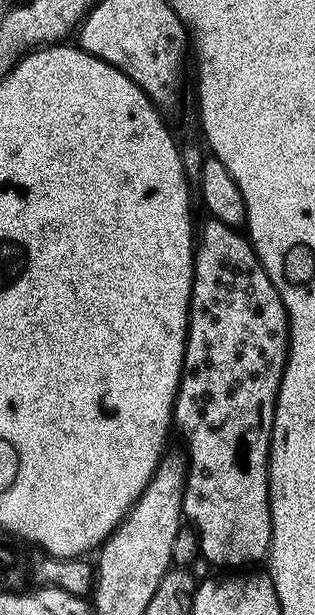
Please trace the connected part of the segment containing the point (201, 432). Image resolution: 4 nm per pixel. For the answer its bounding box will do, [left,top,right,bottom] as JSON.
[172,219,288,567]

